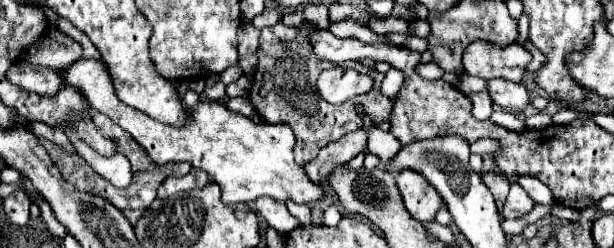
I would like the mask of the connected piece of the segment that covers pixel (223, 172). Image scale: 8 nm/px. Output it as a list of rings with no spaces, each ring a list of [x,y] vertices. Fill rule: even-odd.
[[[79,59],[63,71],[63,81],[77,87],[87,99],[89,107],[105,113],[121,129],[133,135],[133,139],[149,153],[155,163],[187,162],[197,169],[203,169],[221,187],[223,203],[249,203],[259,197],[273,197],[275,201],[315,203],[323,197],[321,185],[309,181],[303,167],[293,161],[291,143],[295,143],[289,125],[253,123],[245,115],[231,113],[217,101],[199,101],[187,107],[189,123],[183,127],[163,125],[135,107],[119,101],[113,89],[113,81],[103,61]]]

